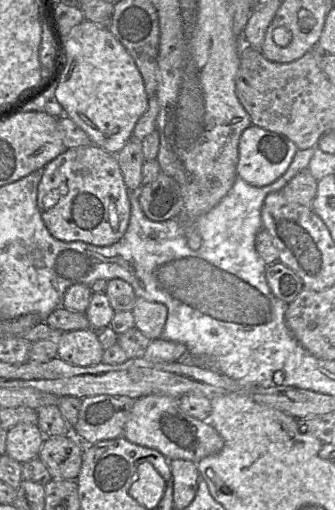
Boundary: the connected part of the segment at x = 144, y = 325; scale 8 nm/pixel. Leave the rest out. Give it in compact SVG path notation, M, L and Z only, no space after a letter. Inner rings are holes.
M136 297L131 312L135 328L151 341L160 338L167 317L165 305L151 303L143 298Z

